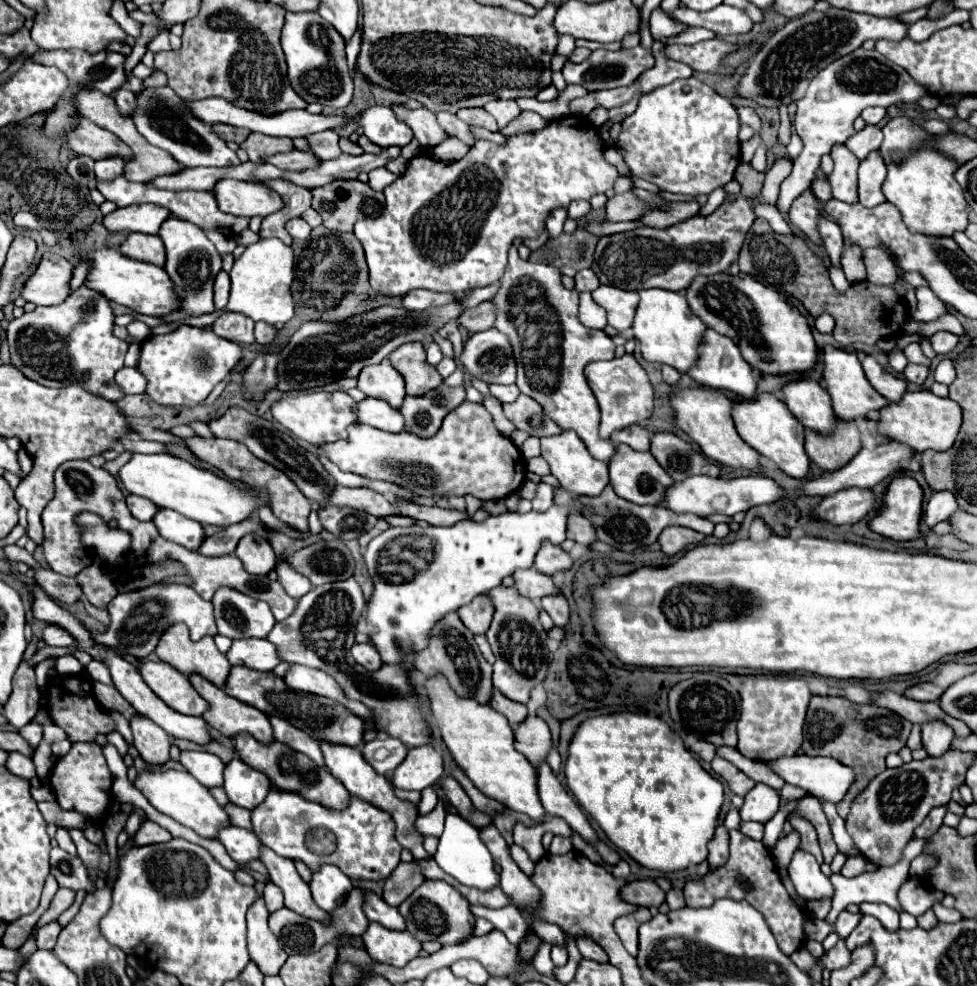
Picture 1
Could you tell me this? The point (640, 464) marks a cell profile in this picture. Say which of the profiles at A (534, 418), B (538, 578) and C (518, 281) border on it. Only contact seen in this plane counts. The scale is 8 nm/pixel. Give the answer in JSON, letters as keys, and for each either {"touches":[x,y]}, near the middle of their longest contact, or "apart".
{"A":"apart","B":"apart","C":{"touches":[613,453]}}

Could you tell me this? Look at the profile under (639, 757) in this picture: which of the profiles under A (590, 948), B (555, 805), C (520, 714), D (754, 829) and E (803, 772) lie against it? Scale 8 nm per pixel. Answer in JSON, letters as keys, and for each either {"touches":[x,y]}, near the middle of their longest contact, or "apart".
{"A":"apart","B":{"touches":[576,800]},"C":"apart","D":"apart","E":"apart"}

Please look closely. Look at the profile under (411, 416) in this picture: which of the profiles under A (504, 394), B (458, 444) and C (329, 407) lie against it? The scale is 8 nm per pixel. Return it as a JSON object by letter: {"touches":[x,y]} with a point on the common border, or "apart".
{"A":"apart","B":{"touches":[439,427]},"C":"apart"}

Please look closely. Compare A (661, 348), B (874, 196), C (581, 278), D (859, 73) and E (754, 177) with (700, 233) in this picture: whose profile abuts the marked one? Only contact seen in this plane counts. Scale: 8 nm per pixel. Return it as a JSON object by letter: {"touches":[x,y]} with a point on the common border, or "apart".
{"A":{"touches":[661,288]},"B":"apart","C":{"touches":[595,275]},"D":{"touches":[783,181]},"E":{"touches":[760,190]}}

